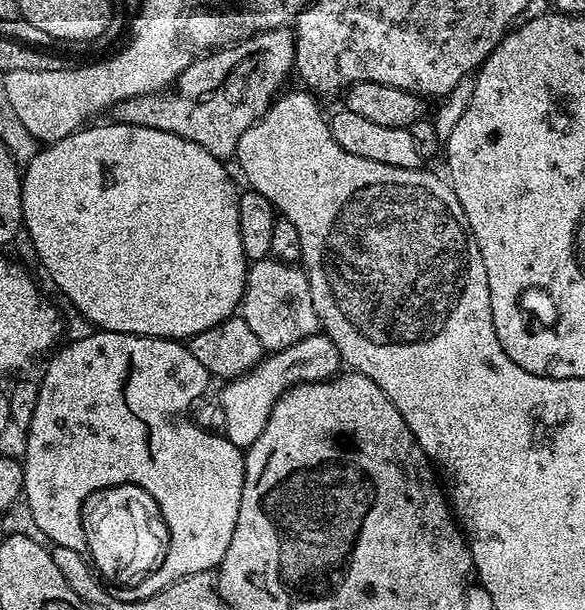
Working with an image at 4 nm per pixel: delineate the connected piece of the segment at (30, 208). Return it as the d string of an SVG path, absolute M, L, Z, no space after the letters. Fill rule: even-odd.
M91 124L86 128L80 128L74 134L65 136L61 140L44 145L37 156L33 156L33 160L22 171L23 191L21 192L21 200L23 201L23 230L25 234L31 237L31 246L35 249L35 254L39 257L41 265L47 269L47 274L51 277L51 282L75 305L75 310L83 318L88 318L92 322L92 327L100 330L108 330L109 332L121 332L122 334L136 334L137 336L145 336L146 338L170 338L172 340L189 340L193 336L197 336L197 332L205 332L205 328L213 328L213 324L221 324L227 318L232 317L240 309L243 301L243 293L245 292L245 284L247 283L248 260L245 256L245 248L241 248L241 228L237 224L237 204L239 203L240 191L235 190L235 186L231 183L231 178L227 175L227 170L220 159L215 158L209 152L205 152L205 148L201 148L197 144L193 144L189 140L185 140L176 134L169 132L161 132L153 128L145 128L144 126L124 126L122 124L110 124L111 126L95 126L99 124Z

